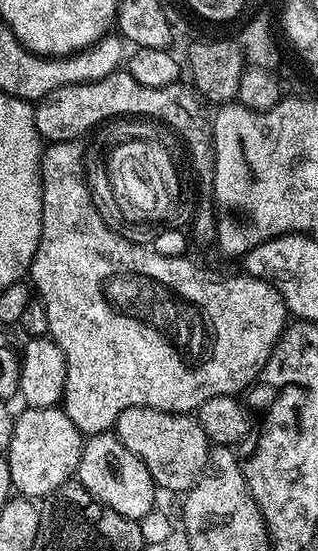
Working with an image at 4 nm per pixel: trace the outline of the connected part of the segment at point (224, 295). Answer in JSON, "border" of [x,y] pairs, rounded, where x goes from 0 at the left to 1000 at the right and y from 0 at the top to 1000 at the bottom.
{"border":[[[173,256],[142,265],[138,276],[126,287],[132,303],[132,417],[126,419],[126,441],[119,454],[107,465],[107,474],[94,481],[88,497],[91,508],[101,512],[104,523],[113,526],[116,537],[145,554],[151,564],[151,593],[157,595],[154,610],[189,630],[189,637],[201,637],[201,659],[208,661],[208,693],[201,695],[201,710],[195,711],[192,740],[208,744],[214,760],[226,760],[226,768],[239,768],[239,775],[261,789],[292,789],[299,786],[330,786],[355,780],[365,760],[377,753],[377,746],[403,746],[403,739],[478,739],[500,742],[519,750],[579,750],[607,751],[654,724],[670,721],[717,721],[726,717],[758,715],[758,706],[774,706],[802,690],[814,690],[818,679],[833,670],[843,652],[855,644],[855,637],[874,628],[874,617],[906,595],[906,566],[893,543],[846,510],[830,510],[818,503],[792,503],[783,499],[758,499],[761,503],[657,503],[632,479],[610,472],[601,481],[585,481],[585,474],[509,474],[509,466],[484,466],[475,459],[443,459],[437,454],[409,452],[409,445],[396,445],[396,437],[371,437],[371,430],[358,430],[358,423],[333,423],[333,416],[321,416],[321,405],[308,401],[308,394],[296,394],[292,379],[283,377],[277,359],[264,345],[258,345],[258,312],[245,307],[245,263],[217,263],[211,256]]]}

